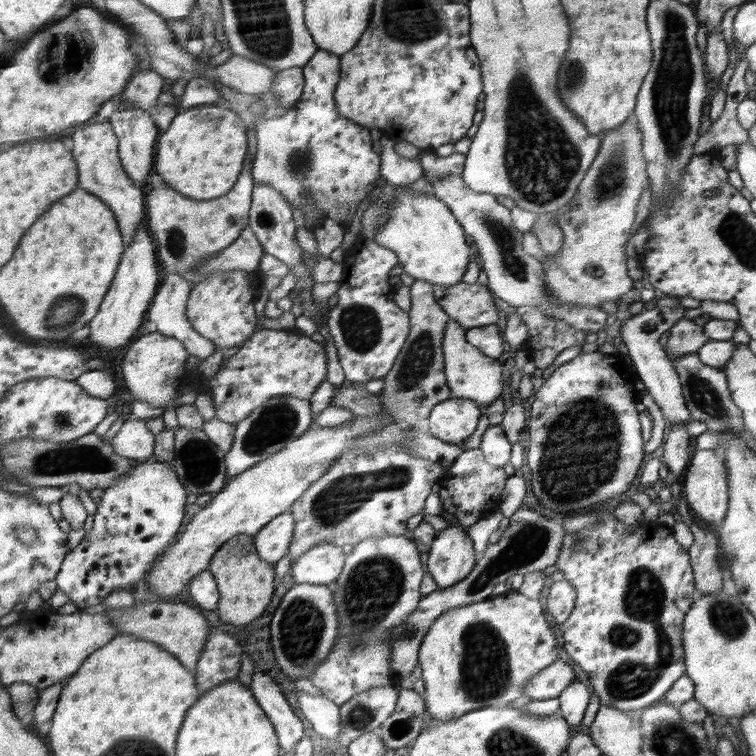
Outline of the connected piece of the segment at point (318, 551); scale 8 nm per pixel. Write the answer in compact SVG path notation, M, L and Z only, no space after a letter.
M322 543L304 552L291 564L289 573L298 584L323 584L333 586L343 572L344 552L342 547Z

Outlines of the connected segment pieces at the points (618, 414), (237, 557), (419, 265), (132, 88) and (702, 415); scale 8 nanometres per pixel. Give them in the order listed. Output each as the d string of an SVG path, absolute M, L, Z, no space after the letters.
M599 351L590 353L579 353L574 360L569 361L557 368L555 372L540 387L540 391L534 396L534 402L530 406L530 422L528 422L528 436L530 436L530 445L528 446L528 458L526 464L530 466L532 474L532 492L538 499L540 504L556 513L562 513L565 516L574 516L579 513L586 512L587 508L600 504L600 502L608 501L608 498L618 497L622 492L626 493L628 486L632 484L632 480L638 476L638 470L642 468L642 458L644 458L644 442L640 438L640 422L638 422L638 411L636 410L636 402L641 400L636 396L634 390L634 370L630 368L628 359L624 357L616 358L616 354L610 355Z
M236 535L224 543L207 567L217 580L221 599L216 608L222 622L232 624L248 624L256 620L274 594L274 568L268 561L261 559L255 547L253 535Z
M400 187L387 212L387 221L376 231L376 244L396 253L398 265L408 276L428 281L438 286L454 286L470 262L470 248L462 227L454 218L448 204L430 194L415 195L410 189Z
M145 69L129 81L129 87L117 99L123 104L133 104L135 108L148 111L150 107L158 104L162 84L164 78L158 72Z
M696 353L676 357L672 361L678 370L679 380L682 382L684 399L687 408L691 411L693 420L700 420L708 425L708 431L712 434L736 433L743 435L741 438L749 439L749 434L744 430L742 411L738 410L730 398L730 392L726 386L725 372L716 367L708 367L700 362Z

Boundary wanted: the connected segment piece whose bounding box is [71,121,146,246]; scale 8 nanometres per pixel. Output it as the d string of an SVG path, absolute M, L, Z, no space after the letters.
M109 121L104 123L91 124L86 129L78 129L71 134L75 142L73 152L76 161L79 162L80 187L88 192L100 197L104 204L115 213L116 220L119 221L119 228L122 230L123 244L127 246L133 242L139 224L143 222L146 214L146 198L142 196L142 190L135 186L134 181L123 168L116 146L115 131Z

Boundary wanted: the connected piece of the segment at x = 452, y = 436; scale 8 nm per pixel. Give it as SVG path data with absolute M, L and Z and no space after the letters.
M449 399L440 403L428 420L431 435L450 444L462 444L476 430L480 408L472 399Z

